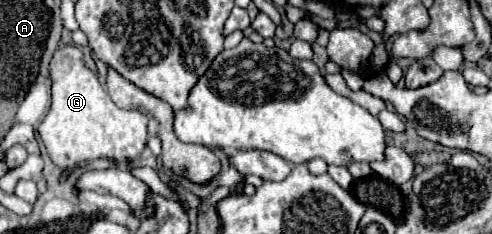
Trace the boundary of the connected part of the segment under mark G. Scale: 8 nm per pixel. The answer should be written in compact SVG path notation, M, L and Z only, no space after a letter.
M60 45L50 61L52 107L38 127L38 135L50 159L62 167L78 167L82 161L114 159L136 161L146 147L148 119L138 111L122 111L108 97L104 85L84 63L84 53L74 45Z

